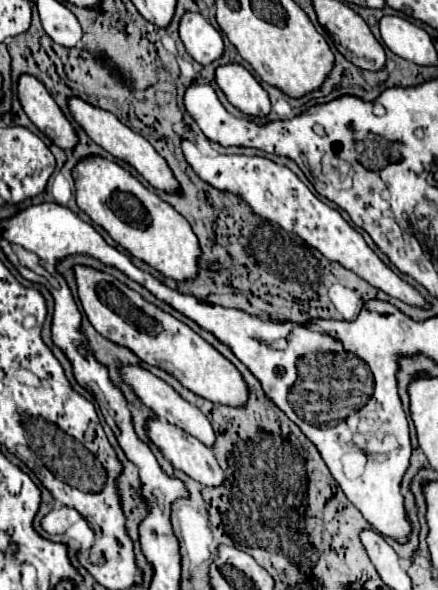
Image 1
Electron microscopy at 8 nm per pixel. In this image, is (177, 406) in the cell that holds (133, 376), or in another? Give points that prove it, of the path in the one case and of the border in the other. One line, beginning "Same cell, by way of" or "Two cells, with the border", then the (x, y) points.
Same cell, by way of (149, 393)

